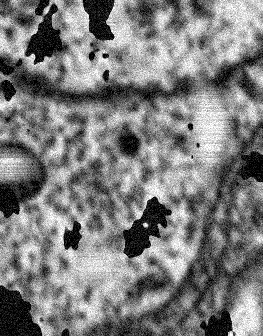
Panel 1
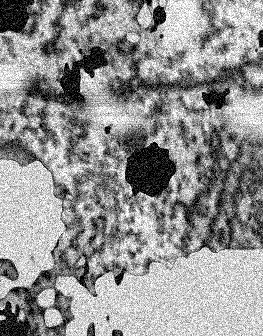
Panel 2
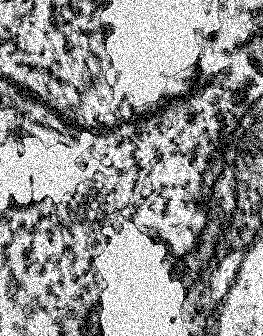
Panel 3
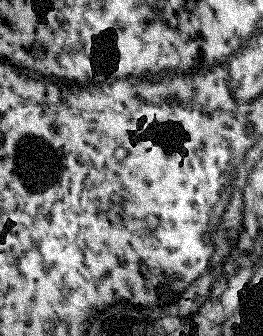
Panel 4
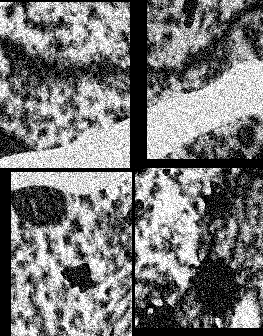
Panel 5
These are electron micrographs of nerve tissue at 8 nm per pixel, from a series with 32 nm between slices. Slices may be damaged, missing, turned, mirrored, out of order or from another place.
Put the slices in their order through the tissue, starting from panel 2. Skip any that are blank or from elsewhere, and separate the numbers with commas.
2, 1, 5, 3, 4

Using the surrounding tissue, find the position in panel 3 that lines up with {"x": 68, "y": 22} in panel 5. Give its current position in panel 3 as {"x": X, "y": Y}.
{"x": 57, "y": 74}

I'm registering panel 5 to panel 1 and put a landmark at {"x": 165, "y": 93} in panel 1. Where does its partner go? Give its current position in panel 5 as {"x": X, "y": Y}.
{"x": 179, "y": 73}

